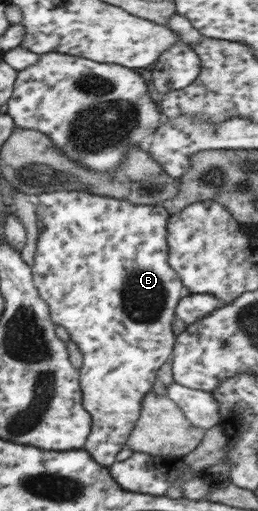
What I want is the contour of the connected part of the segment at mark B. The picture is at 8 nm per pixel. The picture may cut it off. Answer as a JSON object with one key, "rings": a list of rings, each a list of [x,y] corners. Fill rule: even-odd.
{"rings":[[[80,190],[37,196],[35,216],[39,231],[31,268],[33,284],[49,306],[51,319],[67,329],[70,340],[81,350],[82,406],[92,418],[92,428],[83,448],[98,464],[108,468],[115,463],[118,452],[126,448],[129,434],[140,416],[140,403],[151,392],[158,369],[171,357],[175,343],[172,321],[185,291],[178,273],[167,261],[167,225],[171,215],[162,205],[130,204],[127,200]]]}

